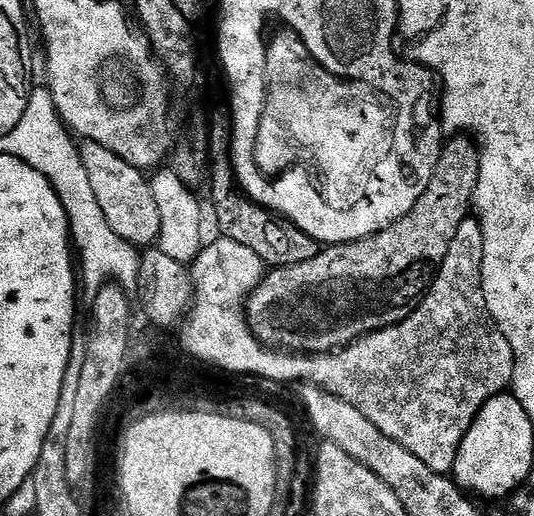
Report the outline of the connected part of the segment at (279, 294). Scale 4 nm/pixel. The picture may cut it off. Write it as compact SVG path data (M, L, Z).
M468 135L449 136L440 146L438 163L434 167L434 176L430 179L428 190L424 192L422 199L418 199L418 203L414 203L414 207L405 217L398 219L390 227L386 227L382 231L378 231L369 237L363 237L362 239L351 241L345 245L330 245L321 248L320 253L314 255L314 259L306 259L306 263L287 265L281 269L272 269L265 276L264 280L256 286L256 289L252 293L249 293L246 298L246 320L248 326L252 328L252 333L259 339L261 345L265 347L275 347L280 351L301 355L319 355L321 353L335 353L336 350L345 349L346 346L359 341L367 333L377 333L386 327L394 327L398 323L405 321L420 306L421 301L423 301L424 294L427 293L429 285L432 284L433 277L440 270L440 264L446 259L446 251L448 250L449 243L452 242L452 237L458 235L458 227L464 221L469 220L470 210L474 205L476 185L479 181L480 151L475 140Z

